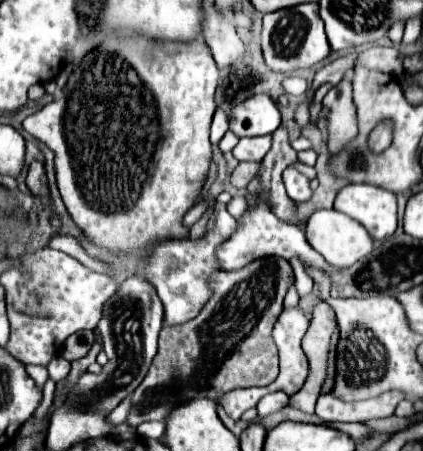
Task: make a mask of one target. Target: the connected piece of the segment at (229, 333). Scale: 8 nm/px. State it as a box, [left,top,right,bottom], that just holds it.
[126,256,294,426]

